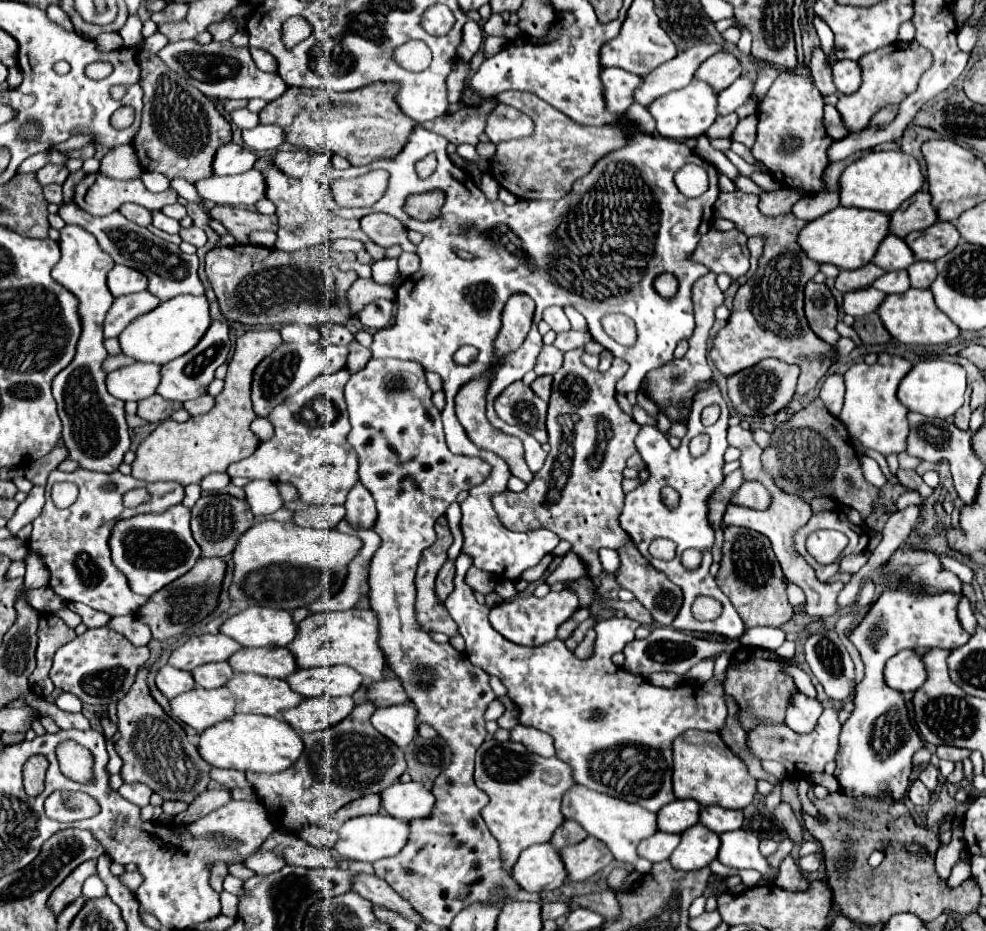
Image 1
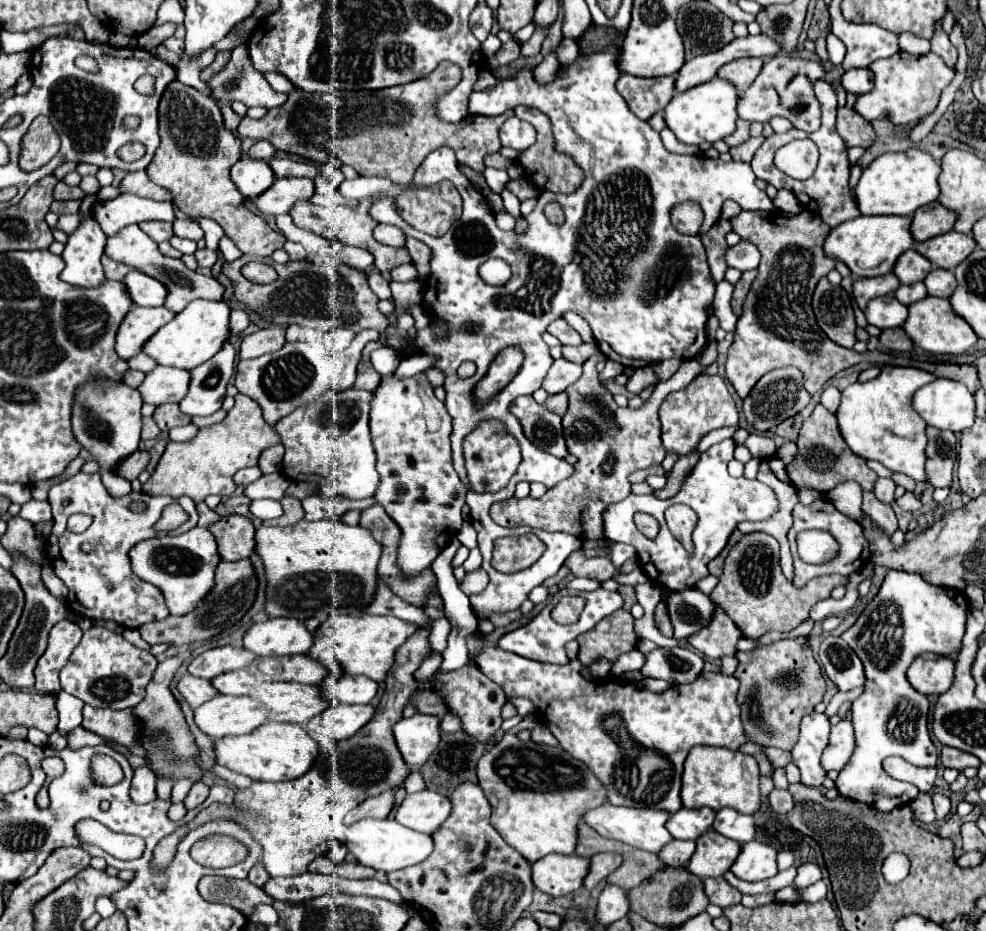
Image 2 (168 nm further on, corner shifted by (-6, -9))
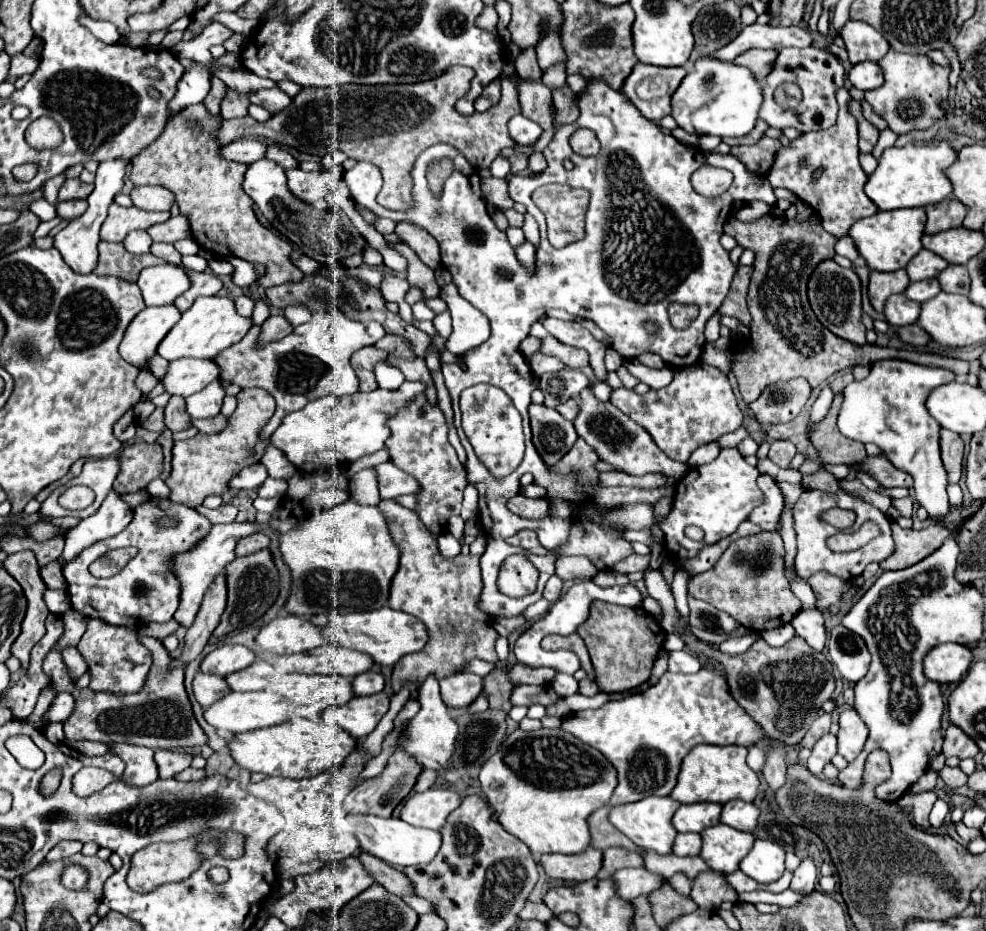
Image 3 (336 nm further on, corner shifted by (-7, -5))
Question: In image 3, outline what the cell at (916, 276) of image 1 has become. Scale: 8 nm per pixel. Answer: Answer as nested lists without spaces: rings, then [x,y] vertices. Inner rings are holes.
[[[949,265],[943,273],[939,273],[939,283],[945,293],[969,295],[969,273],[961,265]]]

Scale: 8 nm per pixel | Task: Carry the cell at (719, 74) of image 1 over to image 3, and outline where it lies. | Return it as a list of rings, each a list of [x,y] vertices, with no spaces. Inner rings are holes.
[[[749,49],[749,51],[745,51],[743,55],[739,55],[739,57],[735,59],[735,63],[749,67],[749,69],[755,73],[757,81],[763,81],[763,79],[771,73],[775,59],[777,59],[777,51]]]

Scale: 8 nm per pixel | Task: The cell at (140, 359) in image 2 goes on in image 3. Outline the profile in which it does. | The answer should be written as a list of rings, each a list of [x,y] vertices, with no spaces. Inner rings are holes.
[[[155,355],[155,357],[151,359],[151,365],[149,365],[149,369],[151,369],[151,373],[153,373],[153,375],[155,375],[159,381],[163,381],[167,365],[169,365],[169,361],[167,361],[167,359],[163,359],[161,355]]]

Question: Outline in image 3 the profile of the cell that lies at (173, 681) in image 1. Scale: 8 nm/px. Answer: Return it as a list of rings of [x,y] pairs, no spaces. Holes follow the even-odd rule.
[[[197,673],[193,679],[193,693],[195,699],[207,709],[209,705],[213,705],[217,699],[225,697],[225,693],[229,693],[229,685],[223,677],[217,675],[205,675],[205,673]]]

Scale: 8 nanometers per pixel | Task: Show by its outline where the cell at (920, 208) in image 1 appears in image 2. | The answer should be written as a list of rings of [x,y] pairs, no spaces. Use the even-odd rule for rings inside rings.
[[[932,203],[932,207],[926,205],[916,209],[912,217],[910,233],[912,237],[918,237],[916,241],[926,241],[940,233],[948,233],[954,227],[954,221],[956,221],[954,211],[942,207],[940,203]]]

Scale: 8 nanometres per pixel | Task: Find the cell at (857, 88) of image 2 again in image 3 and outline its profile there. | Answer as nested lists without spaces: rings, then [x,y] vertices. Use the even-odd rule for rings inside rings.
[[[879,63],[853,65],[853,69],[849,71],[849,81],[861,91],[877,89],[883,85],[883,69],[879,67]]]

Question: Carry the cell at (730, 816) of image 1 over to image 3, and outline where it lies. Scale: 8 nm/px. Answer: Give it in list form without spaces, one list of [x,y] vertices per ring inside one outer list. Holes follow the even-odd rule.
[[[729,801],[723,805],[721,823],[731,825],[739,831],[755,831],[759,819],[759,809],[753,803],[745,801]]]

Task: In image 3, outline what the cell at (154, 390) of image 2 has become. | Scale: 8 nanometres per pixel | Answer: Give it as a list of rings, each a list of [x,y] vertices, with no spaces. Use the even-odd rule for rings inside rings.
[[[177,359],[169,363],[163,383],[167,393],[189,397],[217,379],[221,379],[221,367],[213,359]]]

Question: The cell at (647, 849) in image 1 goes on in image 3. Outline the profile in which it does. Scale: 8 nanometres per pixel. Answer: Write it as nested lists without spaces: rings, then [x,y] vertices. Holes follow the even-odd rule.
[[[679,833],[673,847],[675,855],[699,855],[701,853],[701,835],[697,833]]]

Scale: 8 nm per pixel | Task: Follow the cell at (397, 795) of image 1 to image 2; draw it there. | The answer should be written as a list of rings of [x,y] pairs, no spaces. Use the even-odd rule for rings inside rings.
[[[426,789],[406,795],[406,799],[396,811],[396,821],[408,829],[430,835],[436,831],[436,827],[440,827],[446,821],[448,815],[450,815],[448,797]]]

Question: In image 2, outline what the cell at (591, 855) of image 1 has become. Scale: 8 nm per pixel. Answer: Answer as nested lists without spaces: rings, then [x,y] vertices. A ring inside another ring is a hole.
[[[598,853],[598,855],[590,857],[590,871],[584,879],[584,887],[586,889],[596,887],[602,879],[606,879],[620,865],[622,865],[622,857],[616,853]]]

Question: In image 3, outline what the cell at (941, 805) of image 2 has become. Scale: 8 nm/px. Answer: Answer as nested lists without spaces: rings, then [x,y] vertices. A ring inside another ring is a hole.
[[[937,799],[933,809],[931,809],[931,815],[929,815],[929,823],[935,827],[935,829],[941,829],[943,823],[945,823],[945,817],[949,813],[949,803],[943,801],[943,799]]]

